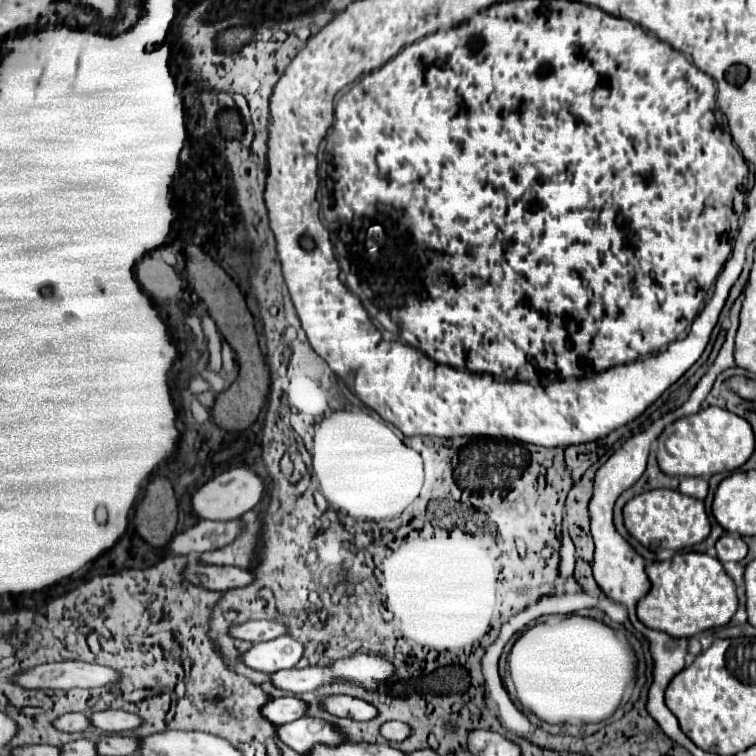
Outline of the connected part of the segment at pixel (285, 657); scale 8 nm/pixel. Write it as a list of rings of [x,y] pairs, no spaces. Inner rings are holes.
[[[280,635],[270,641],[254,643],[248,651],[240,655],[240,661],[246,667],[270,673],[270,671],[294,667],[300,661],[302,651],[304,651],[302,643],[298,643],[288,635]]]

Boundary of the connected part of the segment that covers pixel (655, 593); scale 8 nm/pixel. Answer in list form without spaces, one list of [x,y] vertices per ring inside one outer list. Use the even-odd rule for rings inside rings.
[[[682,551],[666,561],[654,561],[646,565],[646,575],[652,589],[636,605],[638,619],[656,631],[664,631],[672,637],[690,637],[700,631],[726,625],[738,609],[736,585],[726,575],[722,563],[706,553]]]

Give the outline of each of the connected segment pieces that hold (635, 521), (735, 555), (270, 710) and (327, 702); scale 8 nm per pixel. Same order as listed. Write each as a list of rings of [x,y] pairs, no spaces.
[[[652,489],[632,497],[624,505],[622,515],[628,533],[650,551],[656,549],[682,551],[686,547],[704,541],[710,533],[710,521],[704,511],[704,503],[698,499],[690,499],[688,495],[682,495],[680,491],[672,491],[672,489]]]
[[[722,535],[718,541],[716,541],[716,557],[726,563],[726,561],[742,561],[748,553],[748,547],[742,539],[736,539],[732,535]]]
[[[280,697],[280,699],[268,699],[268,703],[260,709],[260,713],[274,725],[290,723],[298,717],[302,717],[306,711],[306,703],[294,697]]]
[[[350,695],[322,697],[320,705],[334,717],[348,717],[348,719],[356,719],[356,721],[368,721],[376,715],[376,711],[370,703],[350,697]]]

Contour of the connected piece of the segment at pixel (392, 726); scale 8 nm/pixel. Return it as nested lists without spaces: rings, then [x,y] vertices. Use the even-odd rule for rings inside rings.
[[[388,721],[380,727],[380,735],[388,741],[402,741],[402,739],[406,739],[406,735],[410,735],[410,727],[406,727],[404,723],[398,723],[398,721]]]

